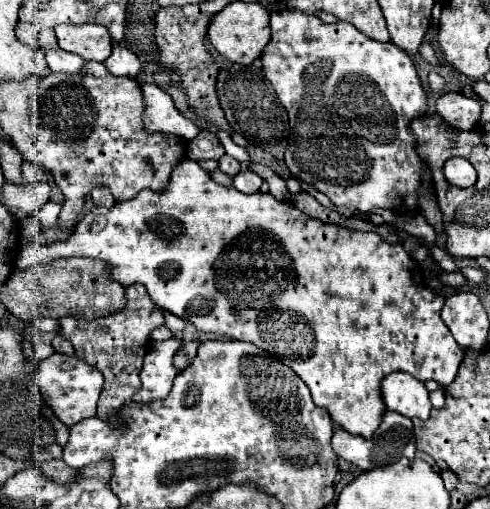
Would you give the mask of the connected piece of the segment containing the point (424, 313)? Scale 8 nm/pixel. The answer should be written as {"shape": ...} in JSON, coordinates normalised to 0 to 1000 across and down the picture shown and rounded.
{"shape":[[[369,312],[369,320],[357,324],[349,340],[349,356],[337,375],[316,379],[308,371],[288,375],[276,391],[267,395],[247,395],[235,399],[227,411],[218,407],[190,407],[149,450],[141,470],[116,473],[108,481],[84,481],[84,477],[59,477],[43,491],[43,501],[35,509],[35,525],[71,525],[71,521],[96,521],[112,509],[124,505],[202,505],[210,513],[227,517],[227,548],[243,552],[247,560],[271,560],[271,556],[292,556],[300,564],[300,576],[308,580],[312,595],[353,619],[365,619],[369,627],[394,635],[406,650],[431,650],[447,658],[463,658],[484,670],[508,670],[524,678],[529,686],[569,697],[582,705],[586,721],[594,721],[635,764],[639,788],[655,800],[671,804],[676,823],[700,839],[704,847],[737,859],[761,855],[761,847],[773,839],[778,815],[786,807],[786,792],[778,784],[778,749],[786,737],[802,729],[831,729],[855,749],[892,749],[900,760],[916,756],[933,741],[933,725],[949,701],[949,686],[924,666],[916,642],[900,627],[900,603],[904,603],[904,580],[880,572],[867,552],[863,552],[863,532],[859,525],[839,509],[839,501],[827,493],[822,477],[794,477],[765,454],[733,454],[733,450],[708,450],[696,442],[680,438],[659,438],[651,430],[639,430],[610,415],[598,399],[590,395],[565,395],[553,379],[516,379],[500,383],[484,375],[480,367],[455,367],[431,352],[431,344],[406,328],[402,316],[394,312]]]}

